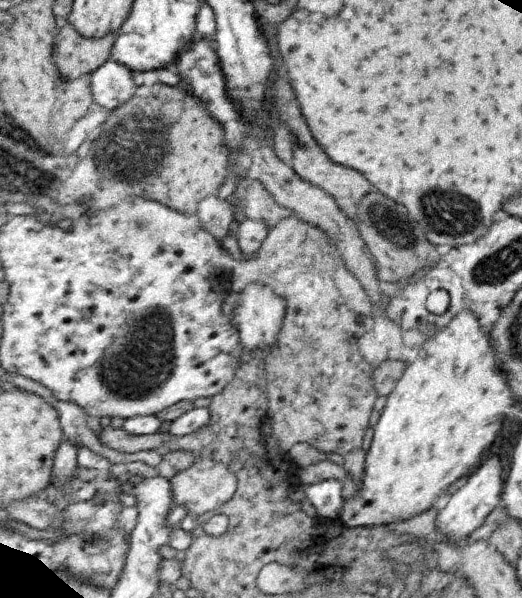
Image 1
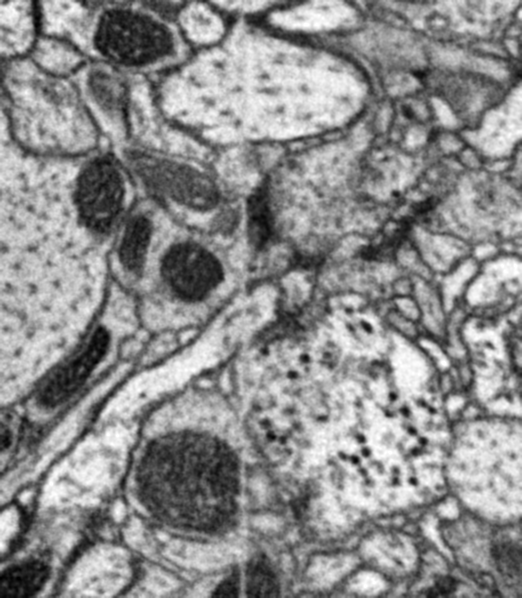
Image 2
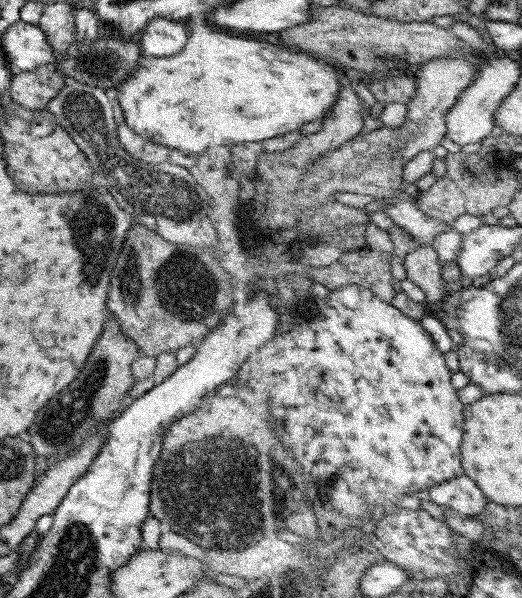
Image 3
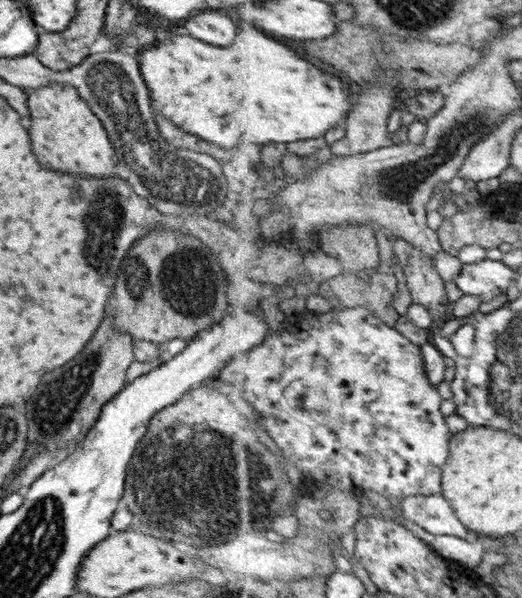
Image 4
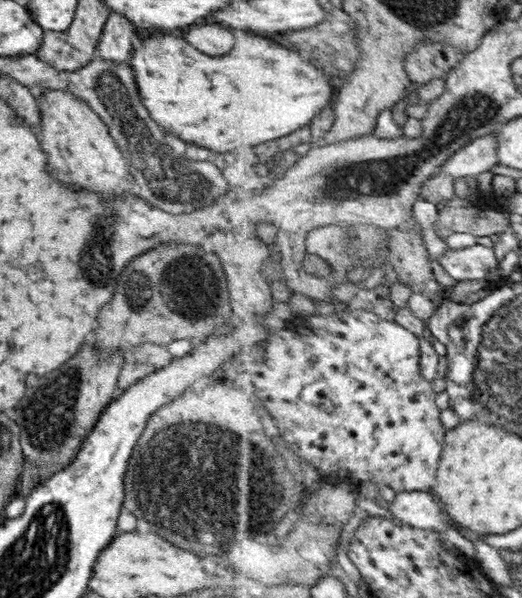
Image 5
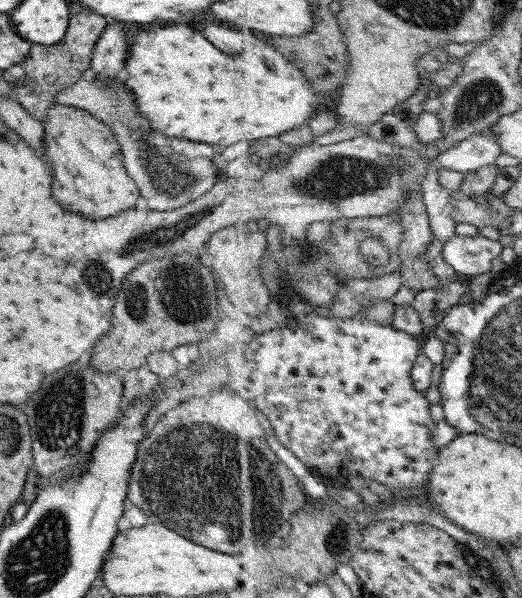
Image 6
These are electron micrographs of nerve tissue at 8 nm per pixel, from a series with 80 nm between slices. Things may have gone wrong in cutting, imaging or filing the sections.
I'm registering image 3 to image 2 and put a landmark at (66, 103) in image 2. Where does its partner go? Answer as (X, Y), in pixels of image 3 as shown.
(48, 132)

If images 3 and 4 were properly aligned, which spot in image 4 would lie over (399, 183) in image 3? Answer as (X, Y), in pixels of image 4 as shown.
(415, 205)

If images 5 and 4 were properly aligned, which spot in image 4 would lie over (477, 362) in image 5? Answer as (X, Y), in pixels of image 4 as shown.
(483, 375)

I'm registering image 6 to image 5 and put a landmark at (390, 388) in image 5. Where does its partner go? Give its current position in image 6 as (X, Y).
(379, 395)

